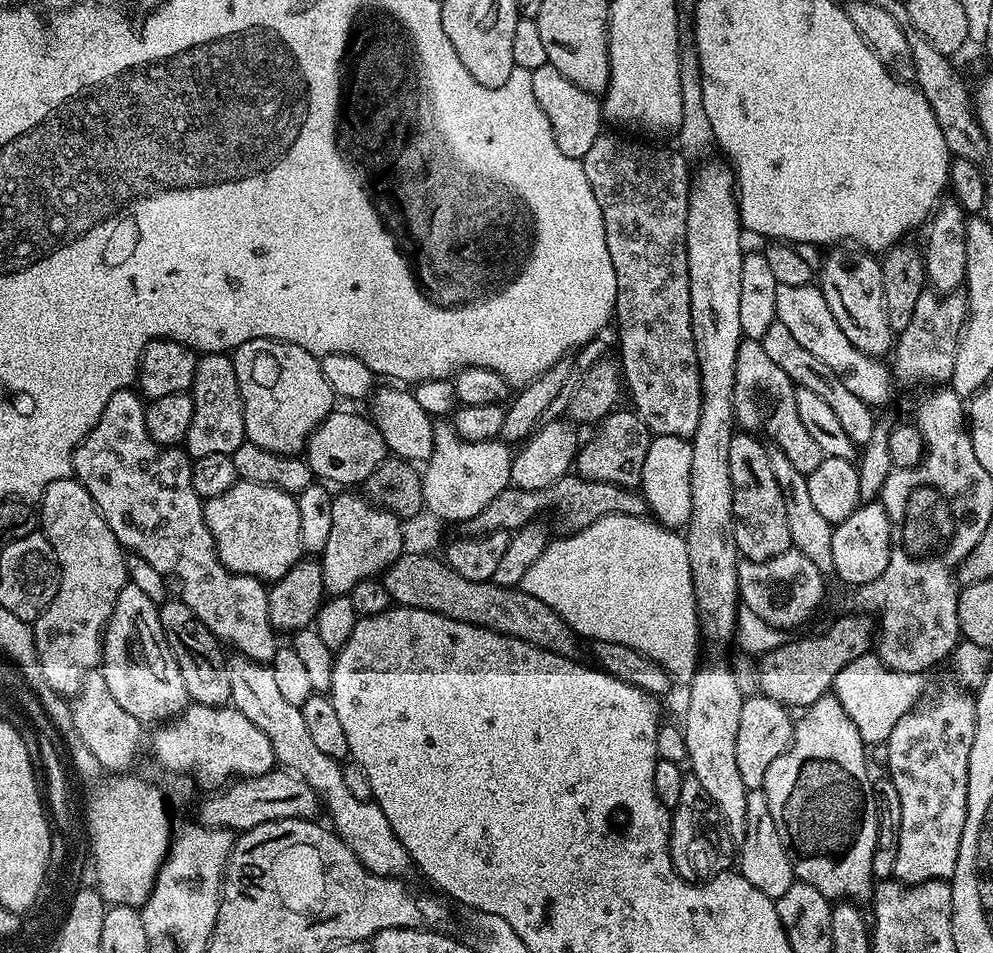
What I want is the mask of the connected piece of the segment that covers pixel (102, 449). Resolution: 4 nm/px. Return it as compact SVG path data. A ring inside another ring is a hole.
M131 387L118 390L114 398L106 402L102 418L86 433L72 455L75 479L87 490L90 498L94 498L102 518L106 518L106 526L114 530L114 538L118 538L125 553L146 558L146 562L150 562L150 566L165 578L176 579L180 583L179 599L194 610L196 617L216 635L217 640L225 645L233 644L236 647L233 649L248 660L272 662L276 656L278 633L270 622L265 581L231 572L220 561L216 543L206 526L204 501L192 485L192 460L183 447L161 446L154 442L146 430L145 407L141 393Z

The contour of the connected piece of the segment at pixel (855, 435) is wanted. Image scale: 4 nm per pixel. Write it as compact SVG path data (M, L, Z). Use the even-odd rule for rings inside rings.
M777 322L770 326L770 330L766 330L762 341L762 356L767 363L774 365L779 371L785 372L793 384L806 390L814 390L814 394L818 394L818 398L822 398L822 402L826 402L826 406L830 406L830 410L834 410L838 422L842 422L846 434L850 434L850 438L857 446L870 442L870 436L874 434L878 423L877 417L872 417L873 409L866 402L862 402L862 398L858 398L858 394L846 390L846 386L842 386L842 382L834 374L834 370L830 370L830 366L826 366L826 362L814 358L814 354L810 354L810 350L806 350L806 346L800 345L794 339L794 334L790 334L790 330L786 330L786 326Z

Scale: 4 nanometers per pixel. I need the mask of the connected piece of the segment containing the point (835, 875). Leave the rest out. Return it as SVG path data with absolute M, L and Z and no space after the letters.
M829 694L799 713L790 746L778 754L778 758L770 762L770 770L766 770L762 790L770 806L770 818L774 818L774 826L778 826L778 838L782 838L782 846L793 862L795 879L801 884L814 886L814 890L829 902L840 902L845 898L856 902L872 899L872 863L880 816L876 813L874 776L868 773L868 756L864 751L864 739L858 734L854 722L850 722L836 696Z

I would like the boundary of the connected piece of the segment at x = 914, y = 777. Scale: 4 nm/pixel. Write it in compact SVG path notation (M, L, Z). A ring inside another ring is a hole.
M940 692L933 700L925 699L912 708L905 716L898 720L898 726L886 741L888 745L888 758L886 761L887 779L894 782L894 788L898 790L898 802L902 806L902 822L898 834L898 858L894 861L892 876L901 884L921 884L927 880L951 881L956 863L958 862L958 846L962 842L962 830L966 826L966 810L968 809L968 771L970 770L970 746L974 746L974 730L976 729L976 702L971 695L964 692Z

